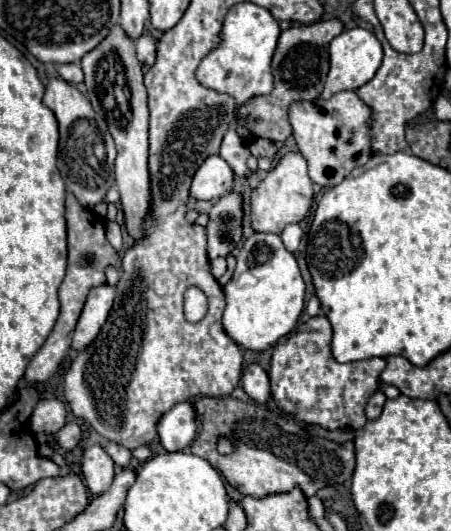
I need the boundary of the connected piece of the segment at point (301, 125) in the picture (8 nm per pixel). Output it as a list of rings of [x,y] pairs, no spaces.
[[[354,90],[338,92],[328,102],[320,98],[314,102],[294,102],[290,106],[290,124],[296,144],[308,162],[308,176],[324,188],[340,184],[372,156],[372,108]]]

